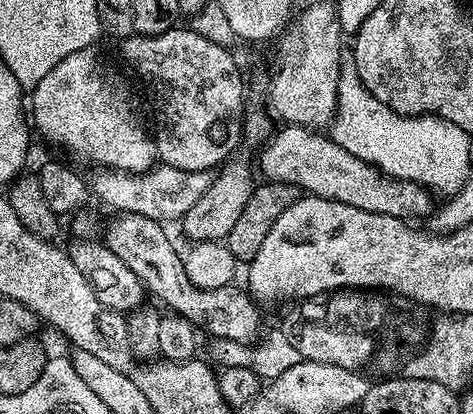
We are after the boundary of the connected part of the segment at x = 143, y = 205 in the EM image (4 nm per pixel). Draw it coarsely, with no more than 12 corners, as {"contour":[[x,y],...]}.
{"contour":[[164,165],[94,170],[91,191],[117,213],[169,225],[214,176]]}

